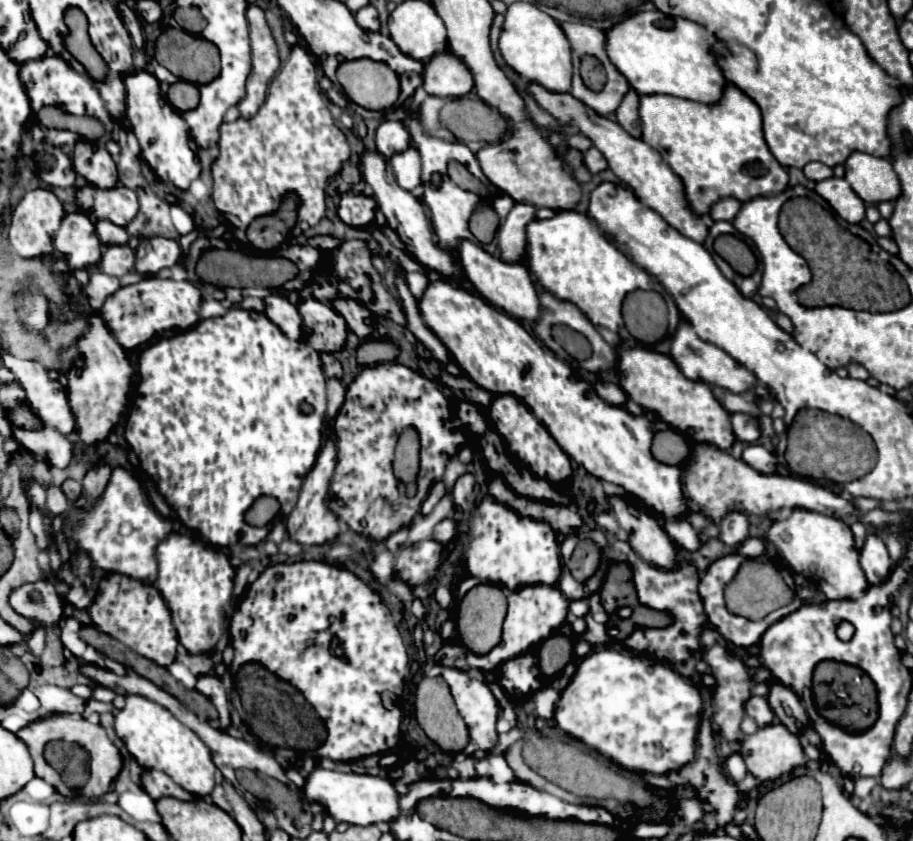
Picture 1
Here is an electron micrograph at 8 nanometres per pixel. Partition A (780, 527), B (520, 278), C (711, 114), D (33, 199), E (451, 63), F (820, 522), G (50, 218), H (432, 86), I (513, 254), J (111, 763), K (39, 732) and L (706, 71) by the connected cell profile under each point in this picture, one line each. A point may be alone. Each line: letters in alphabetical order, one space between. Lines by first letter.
A F
B
C
D G
E H
I
J K
L

